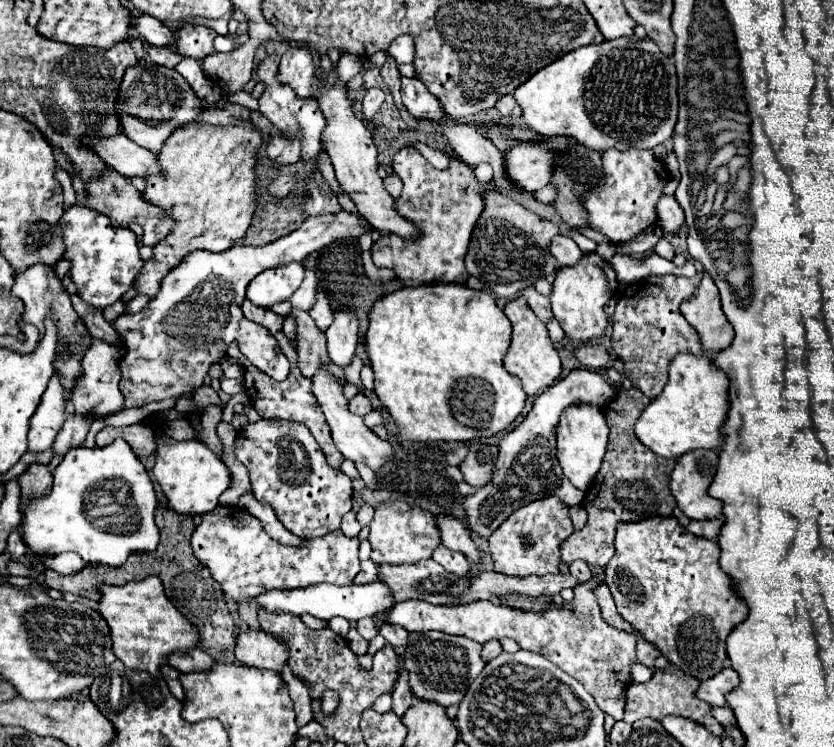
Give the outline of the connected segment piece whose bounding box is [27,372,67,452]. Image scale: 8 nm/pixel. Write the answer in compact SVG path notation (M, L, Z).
M53 372L47 384L47 390L41 398L41 404L31 416L29 434L27 434L29 452L49 450L57 434L61 432L65 422L65 406L67 406L67 396L63 390L65 388L63 388L59 372Z

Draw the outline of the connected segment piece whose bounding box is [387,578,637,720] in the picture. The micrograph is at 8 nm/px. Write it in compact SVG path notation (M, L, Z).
M591 578L589 582L575 586L573 602L565 602L563 610L551 606L543 614L519 612L503 604L495 606L489 600L475 600L457 606L433 606L423 600L405 600L397 602L395 608L387 612L387 624L399 624L409 632L439 630L445 634L467 636L479 644L485 644L493 638L513 638L519 644L519 648L545 656L563 672L577 678L585 686L585 690L595 698L597 706L603 712L611 714L615 720L623 720L625 688L631 682L629 664L637 660L635 636L623 630L615 630L603 620L593 596L595 584L597 578Z

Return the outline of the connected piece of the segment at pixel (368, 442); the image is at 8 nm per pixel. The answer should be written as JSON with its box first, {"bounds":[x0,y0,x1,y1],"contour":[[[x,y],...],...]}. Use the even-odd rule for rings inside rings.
{"bounds":[313,370,393,472],"contour":[[[317,370],[317,374],[313,376],[313,394],[315,394],[325,418],[327,418],[333,442],[335,442],[337,450],[343,454],[343,458],[347,458],[351,462],[361,462],[361,464],[369,466],[371,470],[381,472],[383,464],[387,464],[393,456],[393,446],[389,442],[381,440],[373,430],[369,430],[363,424],[363,418],[349,412],[341,384],[327,370]]]}

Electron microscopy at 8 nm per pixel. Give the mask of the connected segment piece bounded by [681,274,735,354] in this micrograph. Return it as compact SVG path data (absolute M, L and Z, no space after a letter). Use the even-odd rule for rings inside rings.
M709 274L703 276L695 294L681 304L681 314L699 332L703 350L709 354L717 354L729 348L735 338L733 326L721 310L717 286Z

